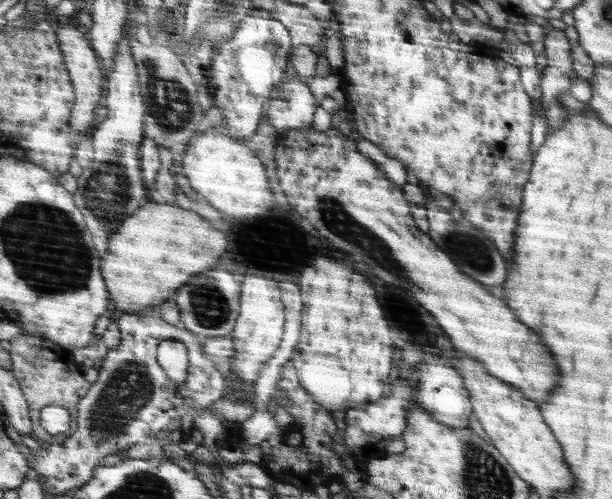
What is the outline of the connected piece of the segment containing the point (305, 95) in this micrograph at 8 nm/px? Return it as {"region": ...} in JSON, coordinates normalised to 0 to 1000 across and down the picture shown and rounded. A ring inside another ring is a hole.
{"region":[[[495,158],[466,160],[454,188],[433,212],[431,240],[451,257],[456,273],[474,259],[490,259],[511,246],[520,206]]]}

